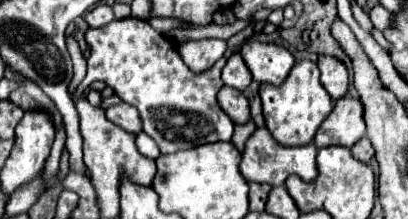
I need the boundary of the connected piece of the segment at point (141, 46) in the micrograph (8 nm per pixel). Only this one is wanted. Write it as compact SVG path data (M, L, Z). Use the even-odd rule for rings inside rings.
M138 18L112 20L102 28L88 28L86 42L90 44L88 74L71 97L75 104L93 82L104 80L124 102L138 108L144 132L164 154L208 142L228 142L232 138L234 122L216 102L216 94L224 86L220 72L226 58L220 58L210 70L194 74L182 62L176 50L178 44Z

